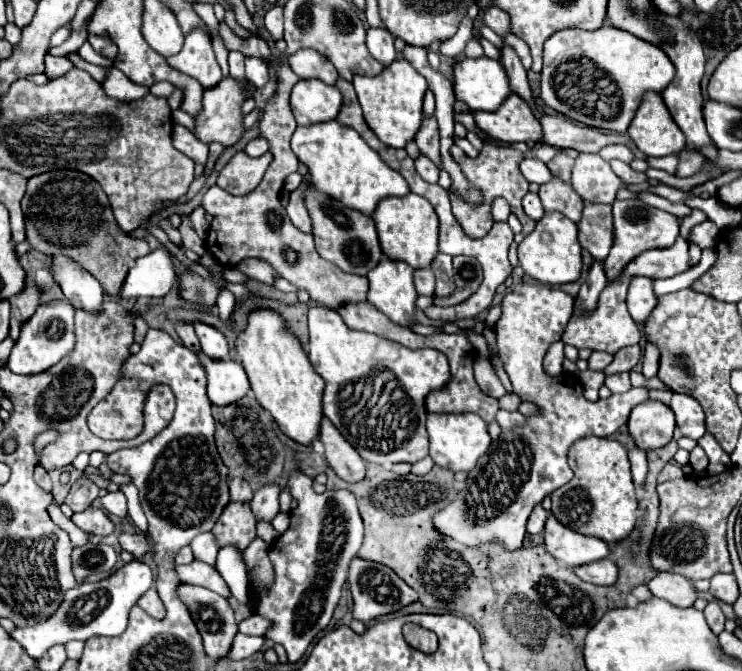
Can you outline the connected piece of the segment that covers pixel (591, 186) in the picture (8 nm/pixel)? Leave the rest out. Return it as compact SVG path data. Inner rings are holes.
M580 154L572 168L572 188L584 202L612 204L624 182L598 154Z

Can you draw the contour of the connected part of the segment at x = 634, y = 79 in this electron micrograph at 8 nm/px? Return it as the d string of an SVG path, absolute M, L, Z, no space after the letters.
M602 26L598 30L560 30L554 36L550 36L544 44L544 68L542 68L542 80L540 80L540 98L544 106L550 110L580 122L584 126L594 126L602 130L612 130L618 134L624 134L634 118L634 112L638 110L644 92L654 90L662 92L670 80L674 78L672 62L660 52L660 48L652 46L650 42L644 42L624 30L616 30L612 26Z

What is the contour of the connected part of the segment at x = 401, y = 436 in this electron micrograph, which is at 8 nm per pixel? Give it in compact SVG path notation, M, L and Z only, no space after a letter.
M310 308L308 324L310 324L308 358L314 370L326 382L324 416L356 448L356 452L366 462L380 466L390 466L398 462L414 464L424 456L428 456L424 398L428 396L428 392L442 388L448 382L450 368L446 356L436 350L410 350L382 336L350 330L340 318L340 314L330 308Z

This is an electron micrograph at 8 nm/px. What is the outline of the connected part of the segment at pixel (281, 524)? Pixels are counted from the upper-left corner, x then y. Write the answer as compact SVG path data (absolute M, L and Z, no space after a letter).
M280 512L272 520L271 525L279 533L284 533L290 526L290 515L288 512Z

